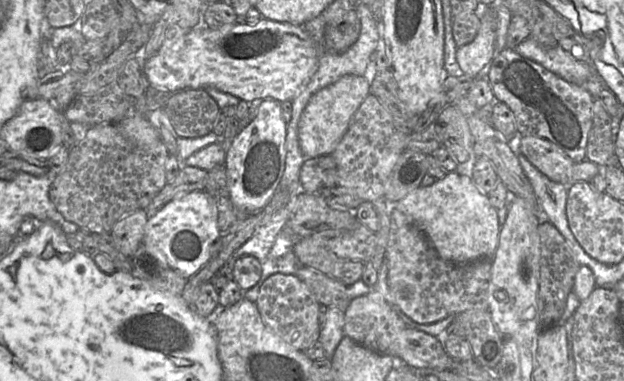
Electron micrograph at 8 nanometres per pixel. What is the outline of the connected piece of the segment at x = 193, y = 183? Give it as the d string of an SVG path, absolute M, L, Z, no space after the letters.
M183 166L176 179L166 186L154 197L145 209L149 217L154 215L168 202L190 192L201 192L205 190L208 180L208 171Z

